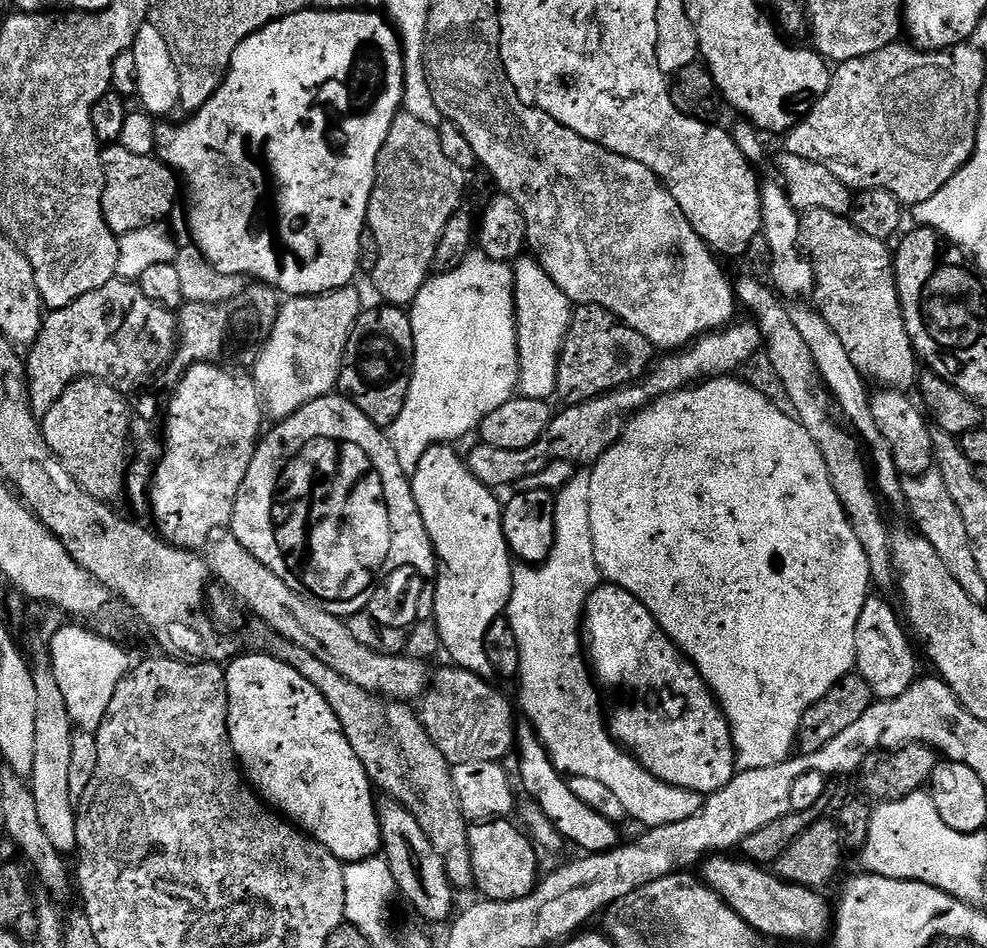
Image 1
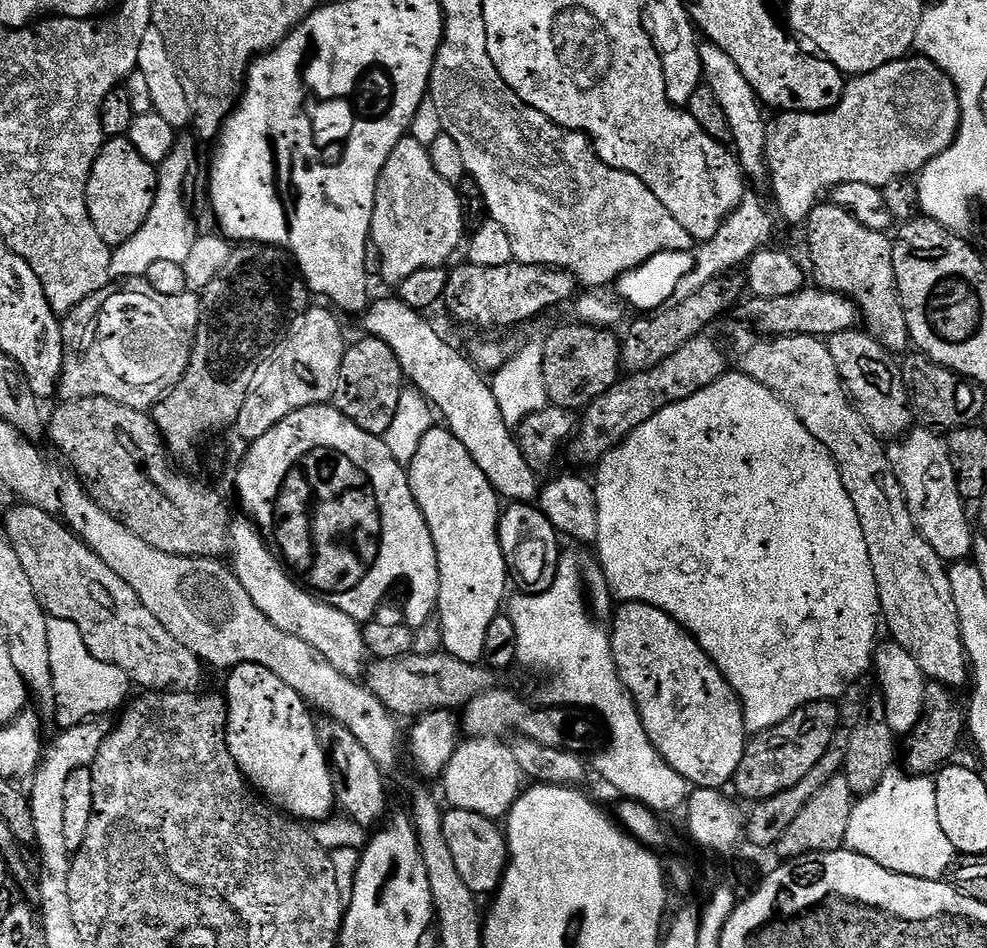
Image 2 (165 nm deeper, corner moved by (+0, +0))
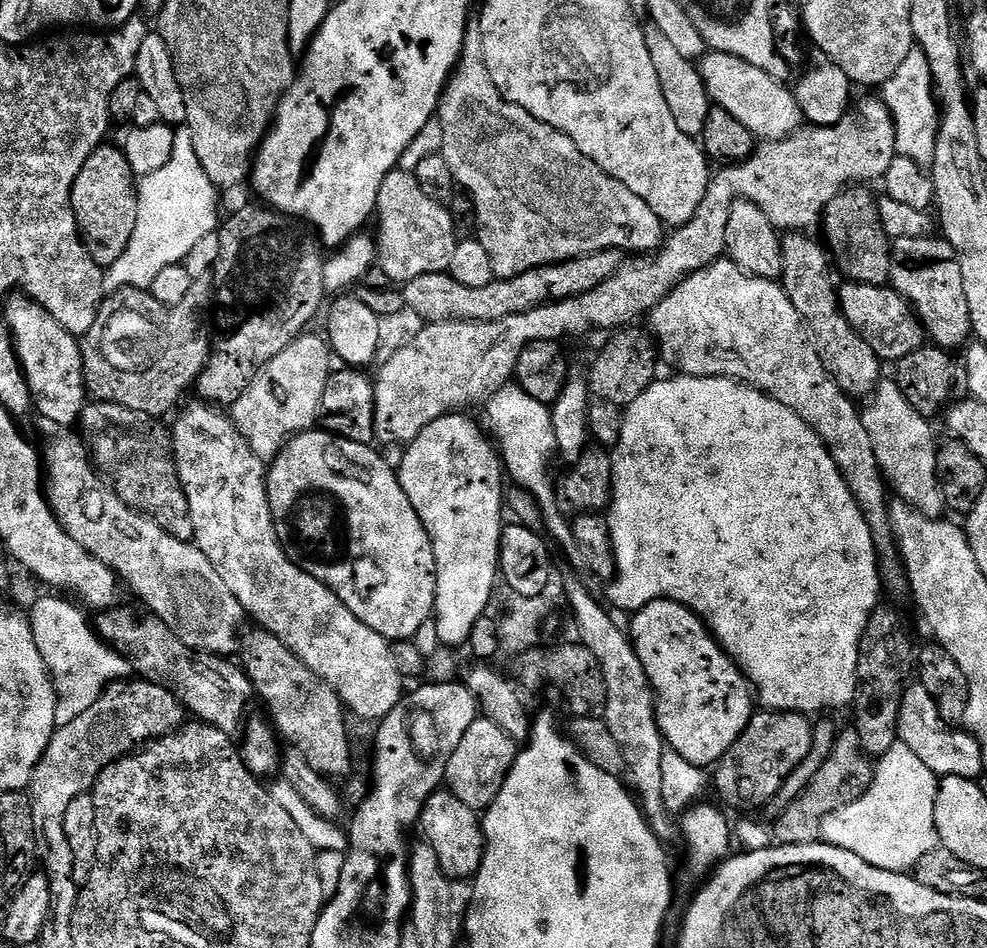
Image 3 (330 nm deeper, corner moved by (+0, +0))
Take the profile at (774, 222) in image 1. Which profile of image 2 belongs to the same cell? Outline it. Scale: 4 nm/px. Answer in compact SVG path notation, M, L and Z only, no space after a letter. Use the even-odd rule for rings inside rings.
M710 42L701 43L700 58L704 71L703 83L710 90L714 90L718 102L722 105L722 110L726 113L726 122L730 122L732 131L730 144L734 149L736 159L740 161L740 169L744 171L744 175L749 181L767 181L769 174L766 138L768 137L769 121L764 120L765 109L762 107L760 99L754 94L754 86L750 86L750 82L746 82L746 77L730 59L730 54L726 54L718 46L714 46Z

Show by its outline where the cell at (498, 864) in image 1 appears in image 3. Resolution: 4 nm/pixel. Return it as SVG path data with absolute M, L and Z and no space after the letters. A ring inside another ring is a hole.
M438 790L426 802L418 821L418 828L424 831L423 839L434 846L434 854L438 854L438 866L448 879L453 882L471 881L476 871L482 866L484 857L484 826L477 809L466 806L466 802L458 802L458 798L447 790Z

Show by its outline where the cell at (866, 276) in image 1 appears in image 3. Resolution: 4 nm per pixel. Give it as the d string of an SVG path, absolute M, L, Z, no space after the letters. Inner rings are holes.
M849 186L843 188L829 204L825 204L822 217L825 236L823 239L826 241L838 268L838 263L840 263L840 268L848 275L845 277L849 281L858 284L887 285L889 283L890 262L892 261L892 244L880 225L877 197L875 195L872 197L864 188L867 187Z

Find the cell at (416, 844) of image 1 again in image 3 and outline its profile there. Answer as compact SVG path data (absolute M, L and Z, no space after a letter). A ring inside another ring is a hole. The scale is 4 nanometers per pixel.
M259 626L250 628L238 645L238 660L250 678L253 693L272 711L270 720L279 739L289 740L296 747L293 749L321 776L346 775L352 768L352 740L348 737L349 717L339 694L277 636Z

